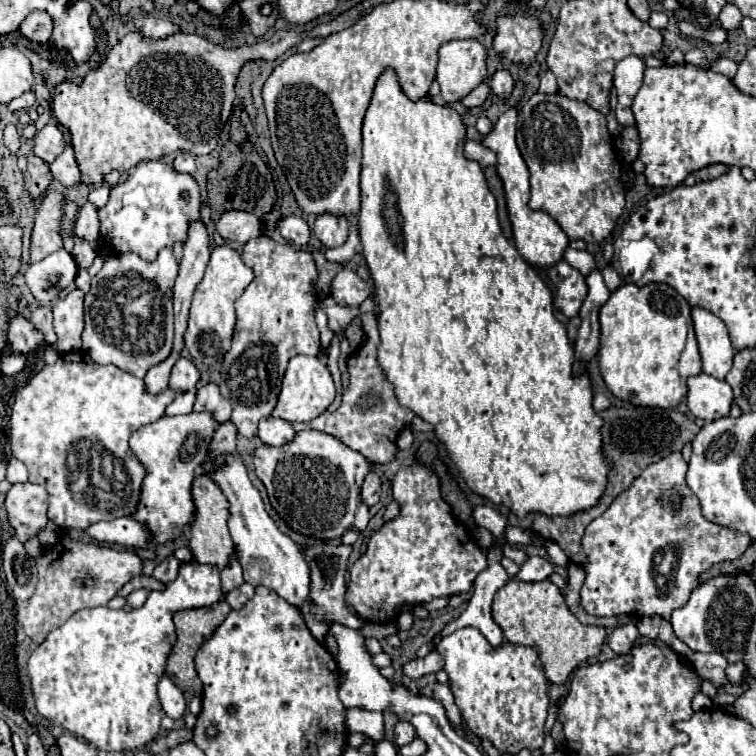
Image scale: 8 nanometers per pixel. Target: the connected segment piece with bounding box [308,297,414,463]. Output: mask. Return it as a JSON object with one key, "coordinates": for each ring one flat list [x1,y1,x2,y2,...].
{"coordinates":[[368,297,360,305,360,317,362,317,362,329,364,329,364,343,362,347,348,359,348,375,350,375,350,387,344,391,342,405,338,411,330,413,324,411,320,417,312,419,308,425,310,429,334,435,340,439,346,447,362,453,370,463,386,463,394,459,396,453,396,435,402,427,410,423,414,413,408,407,402,407,394,395,394,387,386,381,382,375,382,369,376,361,376,349,380,343,378,327,376,327,376,313,374,313,374,299]]}

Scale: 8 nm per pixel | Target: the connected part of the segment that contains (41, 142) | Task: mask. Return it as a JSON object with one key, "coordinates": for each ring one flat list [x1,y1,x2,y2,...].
{"coordinates":[[46,125,44,129,40,129,36,133,34,155,38,155,42,161,52,163,64,151,64,147,66,147,64,137,56,125]]}

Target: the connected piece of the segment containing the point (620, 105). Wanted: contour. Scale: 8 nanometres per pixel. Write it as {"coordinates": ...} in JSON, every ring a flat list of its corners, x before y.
{"coordinates":[[626,57,614,69,614,87,616,87,616,115,622,125,630,125,632,121,632,101,642,85,644,63,640,57]]}

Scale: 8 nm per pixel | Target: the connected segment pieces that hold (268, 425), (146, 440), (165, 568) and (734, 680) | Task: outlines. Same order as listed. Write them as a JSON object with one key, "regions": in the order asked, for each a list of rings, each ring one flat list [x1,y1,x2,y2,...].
{"regions":[[[264,417,260,421,260,427,258,427,258,439,266,445,284,445,288,441,292,441,296,435,296,431,292,429,292,425,284,419,276,419,276,417]],[[190,413,162,417,132,433,130,449,146,469,140,501,136,505,136,513,132,513,132,519,146,527,156,545,176,541,184,527,194,521,196,505,192,499,192,479,196,467,200,467,206,459,216,427,218,423,210,413]],[[170,555,170,557,166,557,156,569,154,569,154,575,152,577,156,577,160,583,172,583,176,577,178,577,178,569,180,569,180,561,174,557,174,555]],[[728,665,726,667,726,677,732,685,744,685,744,681,748,681,748,669,744,669,744,665]]]}

